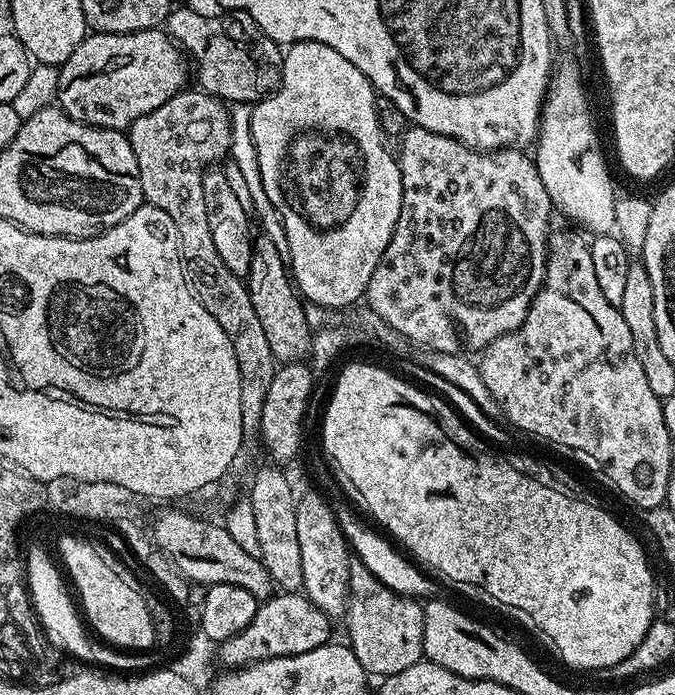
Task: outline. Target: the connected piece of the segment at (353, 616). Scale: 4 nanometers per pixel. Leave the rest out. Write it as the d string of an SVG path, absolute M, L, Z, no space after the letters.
M353 559L349 563L350 582L348 583L348 606L344 610L343 623L348 623L347 643L352 652L362 662L362 670L372 678L383 678L398 674L398 670L406 670L414 666L419 660L424 659L424 647L422 646L422 622L424 621L424 604L419 599L409 596L400 596L392 589L378 580L363 565L363 562Z

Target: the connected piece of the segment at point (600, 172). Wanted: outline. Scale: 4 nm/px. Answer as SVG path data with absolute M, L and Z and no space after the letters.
M564 64L553 71L548 81L548 93L540 107L540 130L534 141L534 159L538 178L550 194L550 202L557 213L573 220L577 229L591 234L608 234L615 229L615 206L618 199L596 128L588 109L588 92L584 80L572 64Z

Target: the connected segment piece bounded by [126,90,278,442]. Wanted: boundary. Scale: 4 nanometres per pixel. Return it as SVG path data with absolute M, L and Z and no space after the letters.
M185 90L179 92L174 98L170 98L166 102L162 102L162 106L158 106L158 110L150 110L150 114L142 114L142 118L138 118L132 123L131 128L127 129L126 135L130 146L134 150L134 158L138 162L138 174L142 182L142 194L145 201L154 205L158 210L166 210L166 214L170 214L170 219L174 221L174 226L178 226L178 238L180 239L180 255L186 265L186 275L190 281L190 287L197 296L200 297L200 304L214 318L214 322L218 322L218 326L222 326L222 330L226 330L226 338L230 338L230 346L234 346L234 358L238 358L238 398L242 402L242 430L244 431L245 441L254 441L260 435L260 423L262 422L262 406L266 402L266 394L270 391L270 381L273 380L274 374L278 367L278 363L273 351L270 350L269 340L266 338L265 331L262 330L261 323L258 322L258 316L254 314L253 303L248 297L248 285L241 277L236 276L226 268L226 262L222 262L218 250L214 250L214 238L210 238L210 222L206 222L206 198L202 194L202 180L206 169L215 165L217 162L223 161L228 156L230 150L230 142L232 135L230 134L230 126L228 125L229 105L225 101L220 100L216 96L209 96L203 90Z

